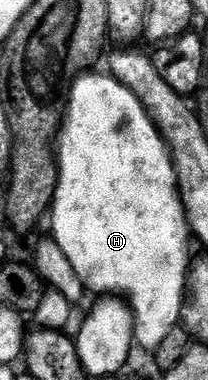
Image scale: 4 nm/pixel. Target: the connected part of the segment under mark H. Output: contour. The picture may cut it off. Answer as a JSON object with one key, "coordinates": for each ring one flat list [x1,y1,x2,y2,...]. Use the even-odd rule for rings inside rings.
{"coordinates":[[93,74,82,75,69,89,69,102,65,108,65,117,59,132,59,142,55,147,59,174,57,176,57,192,53,194,51,204,51,216,53,215,51,238,63,251,63,256,67,257,85,289,90,292,93,290,101,291,97,293,112,293,114,296,124,297,127,300,129,309,133,313,133,334,136,346,138,348,146,347,149,353,153,353,162,344,167,333,181,323,181,308,187,295,187,272,191,262,191,254,189,255,191,232,181,206,181,196,175,190,173,160,170,159,166,145,157,133,157,126,145,112,141,102,118,79,113,78,112,74]]}

